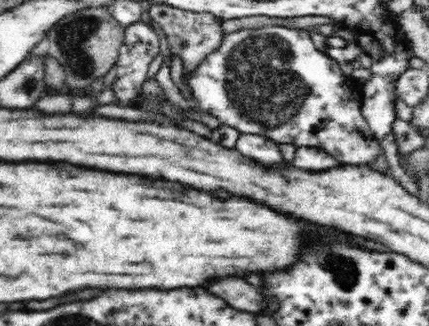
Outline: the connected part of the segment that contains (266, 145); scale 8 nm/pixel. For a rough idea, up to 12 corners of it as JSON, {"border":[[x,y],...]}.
{"border":[[240,133],[235,148],[267,166],[285,164],[276,142]]}

